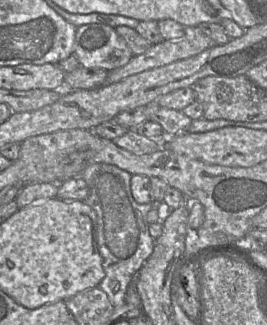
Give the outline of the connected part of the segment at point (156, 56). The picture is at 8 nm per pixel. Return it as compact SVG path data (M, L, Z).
M187 26L182 38L163 40L158 44L153 44L144 53L133 56L126 65L108 71L104 85L113 84L131 75L193 57L212 46L220 45L214 45L213 40L199 26Z

